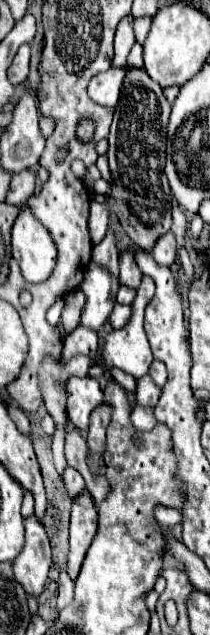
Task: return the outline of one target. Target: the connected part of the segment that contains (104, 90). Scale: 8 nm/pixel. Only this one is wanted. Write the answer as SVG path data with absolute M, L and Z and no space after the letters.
M109 69L101 75L95 75L89 81L89 97L93 103L103 107L115 107L121 91L125 69Z

